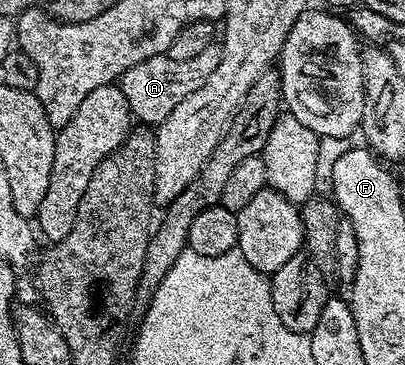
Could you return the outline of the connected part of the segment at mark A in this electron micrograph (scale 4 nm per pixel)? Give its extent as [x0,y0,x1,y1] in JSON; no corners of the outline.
[118,50,217,125]

